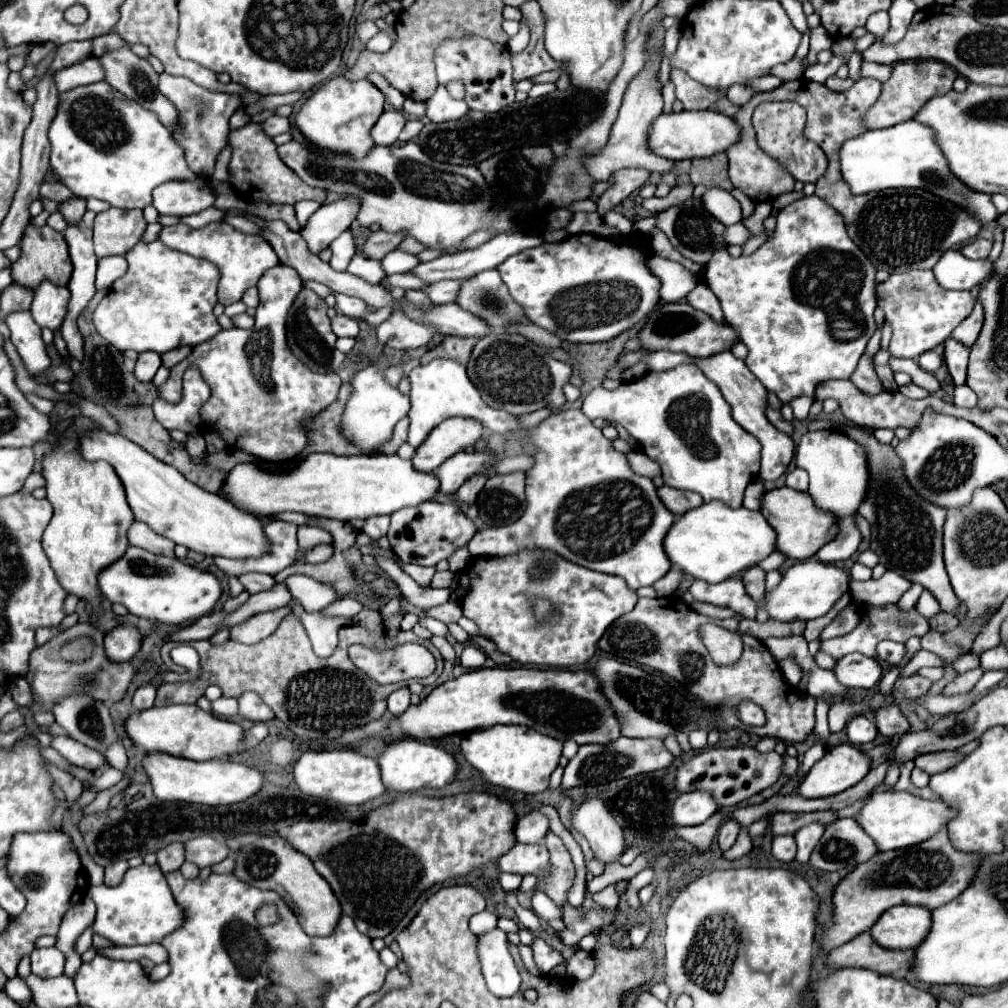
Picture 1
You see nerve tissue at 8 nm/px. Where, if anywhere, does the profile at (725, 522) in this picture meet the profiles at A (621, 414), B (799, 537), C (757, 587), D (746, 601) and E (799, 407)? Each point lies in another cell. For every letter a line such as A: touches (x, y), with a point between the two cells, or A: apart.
A: touches (723, 502)
B: touches (771, 528)
C: touches (748, 568)
D: touches (716, 582)
E: apart

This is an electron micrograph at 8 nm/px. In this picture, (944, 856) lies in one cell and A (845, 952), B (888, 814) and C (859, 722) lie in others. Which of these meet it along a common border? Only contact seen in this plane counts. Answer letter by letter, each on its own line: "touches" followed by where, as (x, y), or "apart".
A: touches (845, 943)
B: touches (913, 845)
C: apart

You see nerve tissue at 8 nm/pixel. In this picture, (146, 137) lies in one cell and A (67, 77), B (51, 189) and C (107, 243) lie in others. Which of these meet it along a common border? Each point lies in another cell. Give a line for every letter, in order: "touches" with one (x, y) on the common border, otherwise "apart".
A: touches (81, 85)
B: touches (68, 188)
C: touches (126, 208)

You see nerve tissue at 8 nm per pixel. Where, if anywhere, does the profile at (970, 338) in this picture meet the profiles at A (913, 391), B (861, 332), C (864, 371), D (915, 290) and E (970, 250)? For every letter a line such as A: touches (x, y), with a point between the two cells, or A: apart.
A: apart
B: apart
C: apart
D: touches (963, 319)
E: apart

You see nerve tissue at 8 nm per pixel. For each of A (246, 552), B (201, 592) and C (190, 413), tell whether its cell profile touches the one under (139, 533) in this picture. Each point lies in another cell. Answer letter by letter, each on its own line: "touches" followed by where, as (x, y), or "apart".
A: touches (156, 532)
B: touches (151, 552)
C: apart

